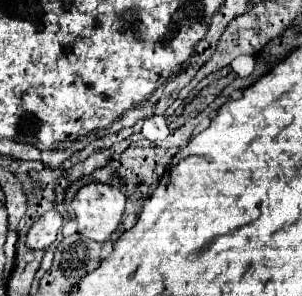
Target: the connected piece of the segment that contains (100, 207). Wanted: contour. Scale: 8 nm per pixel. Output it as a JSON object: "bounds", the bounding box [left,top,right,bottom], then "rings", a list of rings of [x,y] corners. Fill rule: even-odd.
{"bounds":[71,183,125,241],"rings":[[[89,183],[75,193],[71,207],[81,235],[93,241],[107,241],[123,219],[125,195],[113,185]]]}

